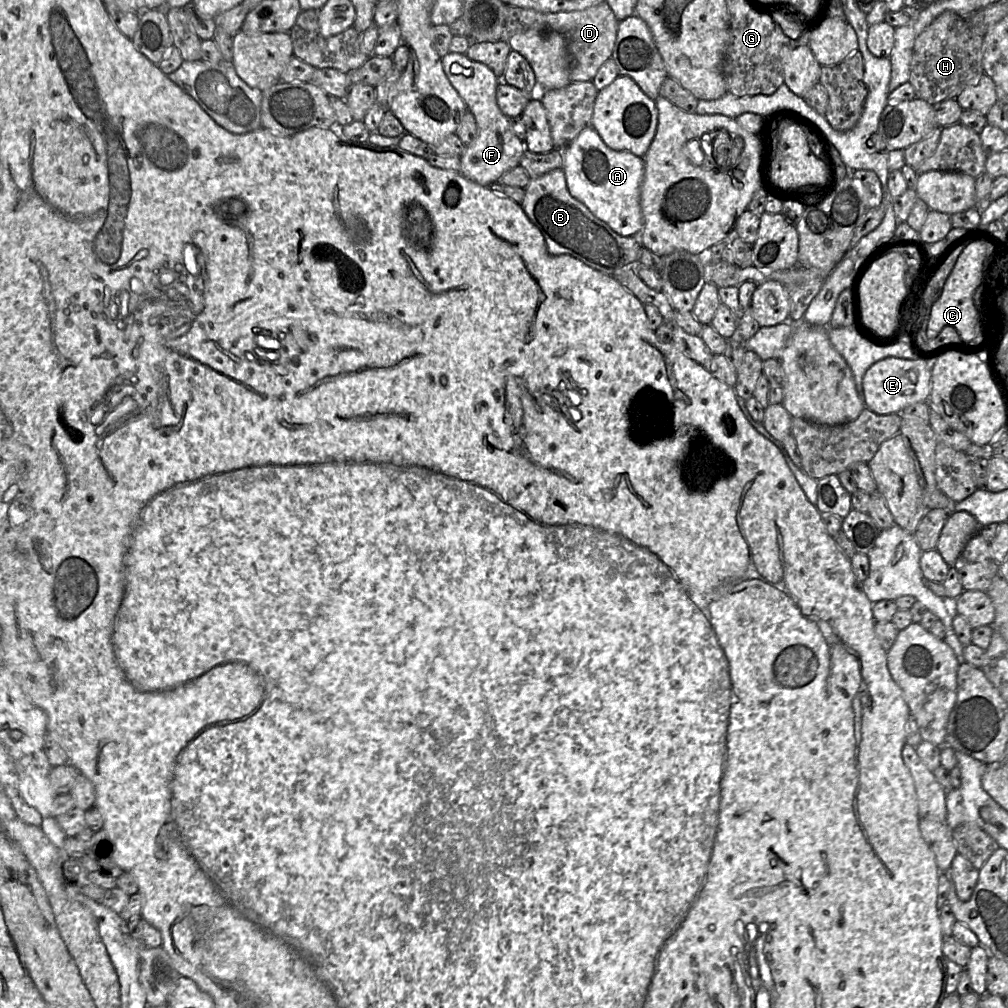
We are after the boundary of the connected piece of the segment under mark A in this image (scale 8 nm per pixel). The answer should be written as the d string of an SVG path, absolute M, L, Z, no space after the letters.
M592 127L582 130L563 152L563 172L569 193L583 203L598 219L621 236L638 236L643 228L640 189L644 176L644 160L627 151L615 151L606 146Z

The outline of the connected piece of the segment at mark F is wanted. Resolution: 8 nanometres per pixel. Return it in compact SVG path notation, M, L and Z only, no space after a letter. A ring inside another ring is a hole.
M449 52L442 58L443 70L476 121L476 137L460 155L460 173L482 186L490 186L509 170L518 166L526 151L513 131L511 119L499 109L496 89L499 79L486 65L469 59L465 54Z

